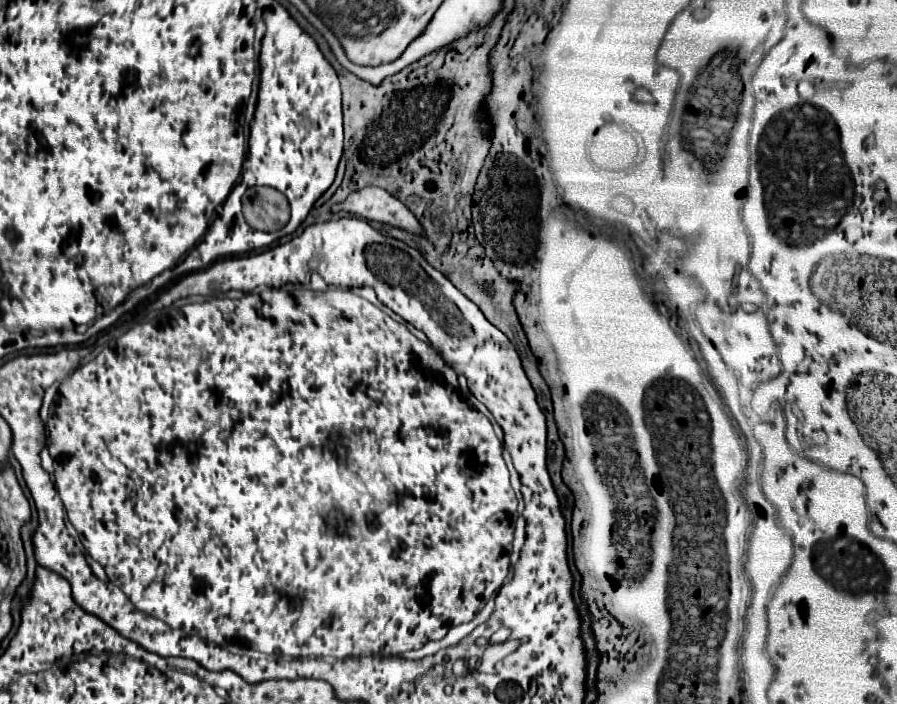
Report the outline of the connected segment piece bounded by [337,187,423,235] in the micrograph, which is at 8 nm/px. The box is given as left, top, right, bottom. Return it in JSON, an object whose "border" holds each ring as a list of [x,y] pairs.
{"border":[[[363,187],[353,191],[345,201],[337,203],[337,211],[345,211],[367,221],[399,227],[413,235],[423,235],[423,227],[417,223],[417,217],[397,197],[379,187]]]}

